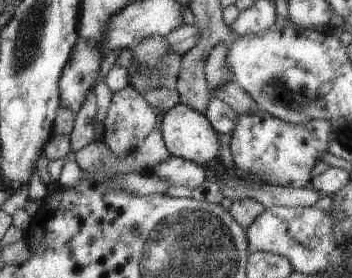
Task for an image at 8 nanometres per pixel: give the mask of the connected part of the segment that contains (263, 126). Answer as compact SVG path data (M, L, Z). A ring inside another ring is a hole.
M260 108L249 114L238 113L232 132L230 149L235 165L242 176L284 188L310 186L312 168L330 151L330 120L311 119L303 124L293 124L270 115Z

